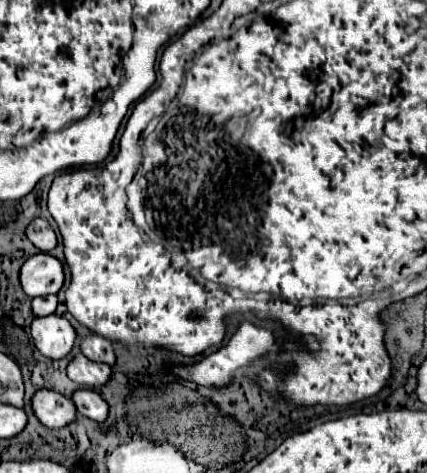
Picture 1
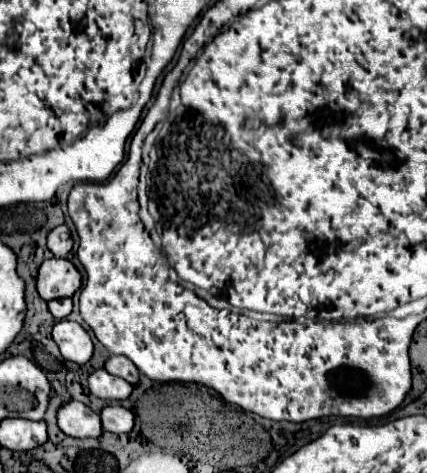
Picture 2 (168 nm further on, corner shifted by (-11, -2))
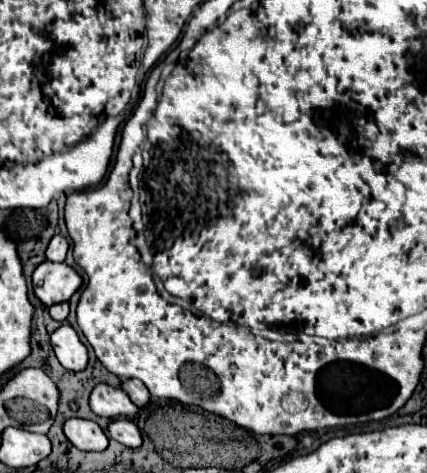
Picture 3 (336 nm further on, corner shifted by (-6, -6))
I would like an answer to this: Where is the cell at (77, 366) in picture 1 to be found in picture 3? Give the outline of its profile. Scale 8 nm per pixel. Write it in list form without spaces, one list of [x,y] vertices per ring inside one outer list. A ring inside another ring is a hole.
[[[97,384],[91,392],[91,410],[97,416],[115,420],[115,418],[133,418],[139,408],[131,402],[131,398],[121,390],[109,384]]]

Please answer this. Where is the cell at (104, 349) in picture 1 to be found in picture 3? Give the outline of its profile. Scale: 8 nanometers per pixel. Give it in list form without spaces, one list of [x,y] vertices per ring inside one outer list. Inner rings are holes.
[[[125,380],[123,382],[123,390],[131,396],[131,402],[137,404],[139,408],[145,408],[151,402],[149,390],[139,380]]]

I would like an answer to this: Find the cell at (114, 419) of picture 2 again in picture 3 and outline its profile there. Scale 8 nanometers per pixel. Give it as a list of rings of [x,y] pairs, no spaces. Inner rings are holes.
[[[113,420],[109,424],[109,436],[127,448],[139,448],[143,444],[141,430],[131,420]]]

